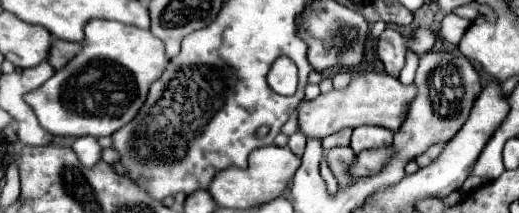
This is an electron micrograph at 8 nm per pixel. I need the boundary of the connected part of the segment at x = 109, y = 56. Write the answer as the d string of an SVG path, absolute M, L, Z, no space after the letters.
M91 20L85 26L85 40L81 52L63 68L57 70L41 88L29 92L25 100L35 110L39 124L57 136L111 136L143 106L151 82L155 82L167 66L163 42L149 30L133 28L115 20Z

